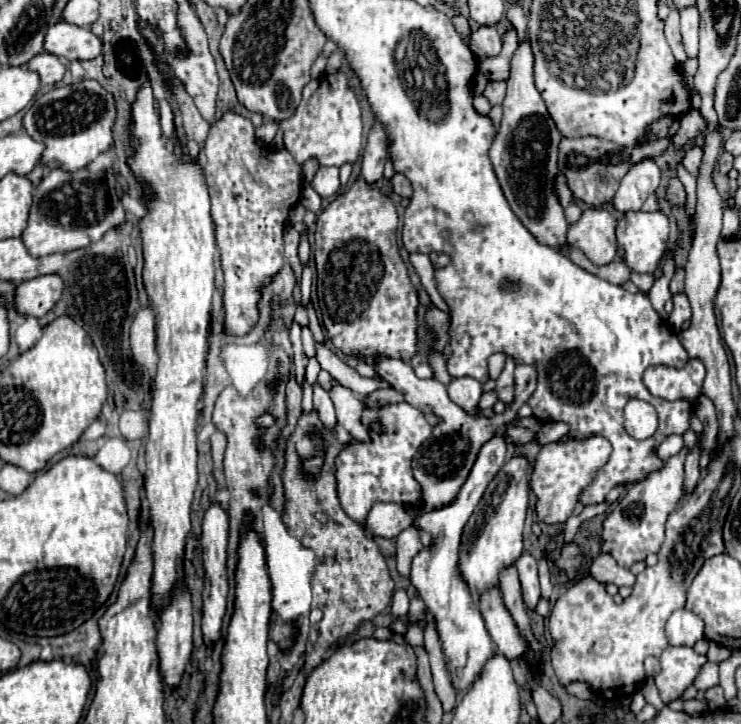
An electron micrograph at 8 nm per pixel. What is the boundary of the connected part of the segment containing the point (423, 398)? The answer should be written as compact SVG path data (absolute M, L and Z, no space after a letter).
M378 358L376 372L390 382L398 392L404 394L404 400L418 408L422 414L436 414L438 424L432 426L432 436L426 442L426 448L420 448L416 456L412 458L412 474L416 482L422 488L422 498L414 506L414 512L420 516L424 512L432 512L436 508L444 508L444 504L452 504L456 500L456 492L460 492L460 484L468 478L468 472L472 470L472 464L476 462L476 456L480 448L498 434L498 428L504 424L510 424L518 412L518 408L530 398L530 394L536 388L536 368L528 364L518 364L514 372L516 382L516 396L510 404L506 404L506 410L502 414L494 414L490 418L486 416L470 416L466 414L458 404L454 404L448 398L446 386L438 380L422 380L414 374L414 368L404 364L402 360L390 360L390 358Z

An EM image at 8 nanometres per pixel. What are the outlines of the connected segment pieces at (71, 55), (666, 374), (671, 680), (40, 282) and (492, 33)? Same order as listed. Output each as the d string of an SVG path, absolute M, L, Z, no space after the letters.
M56 22L44 36L44 52L66 60L92 60L102 52L102 42L90 28L80 28L68 22Z
M688 360L686 368L650 368L644 376L648 390L664 400L694 402L702 392L706 368L702 360Z
M668 646L662 656L662 672L656 676L656 686L664 704L680 698L680 694L694 682L706 656L696 654L692 648Z
M58 274L36 276L16 286L14 308L18 314L42 318L62 296L64 284Z
M480 26L474 34L472 34L472 40L464 40L464 44L470 46L470 50L474 52L474 56L478 60L486 60L486 58L492 58L500 52L502 48L502 40L500 40L500 34L496 32L496 28L490 28L490 26Z

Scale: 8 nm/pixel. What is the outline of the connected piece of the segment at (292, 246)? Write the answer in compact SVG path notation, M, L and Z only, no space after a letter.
M288 228L286 230L286 236L284 236L284 246L286 246L286 260L288 264L292 266L294 270L294 276L296 276L296 288L294 288L294 302L300 302L300 274L302 274L302 262L300 262L300 256L298 256L298 244L300 244L300 232L294 230L294 228Z

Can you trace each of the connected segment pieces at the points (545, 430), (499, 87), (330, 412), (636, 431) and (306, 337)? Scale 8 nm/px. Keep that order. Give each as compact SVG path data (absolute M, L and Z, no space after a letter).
M564 422L543 423L536 437L540 444L545 445L560 440L568 430L569 426Z
M490 82L484 90L484 96L490 100L490 104L502 104L506 96L506 82Z
M318 382L312 388L314 388L314 408L318 410L324 426L334 428L336 426L336 412L334 412L334 404L330 400L330 394Z
M632 400L624 410L624 428L632 438L650 438L658 428L658 416L652 404L644 400Z
M308 326L302 328L302 346L304 346L304 352L306 352L308 358L316 356L316 350L314 350L314 336L312 336L312 332L310 332Z

